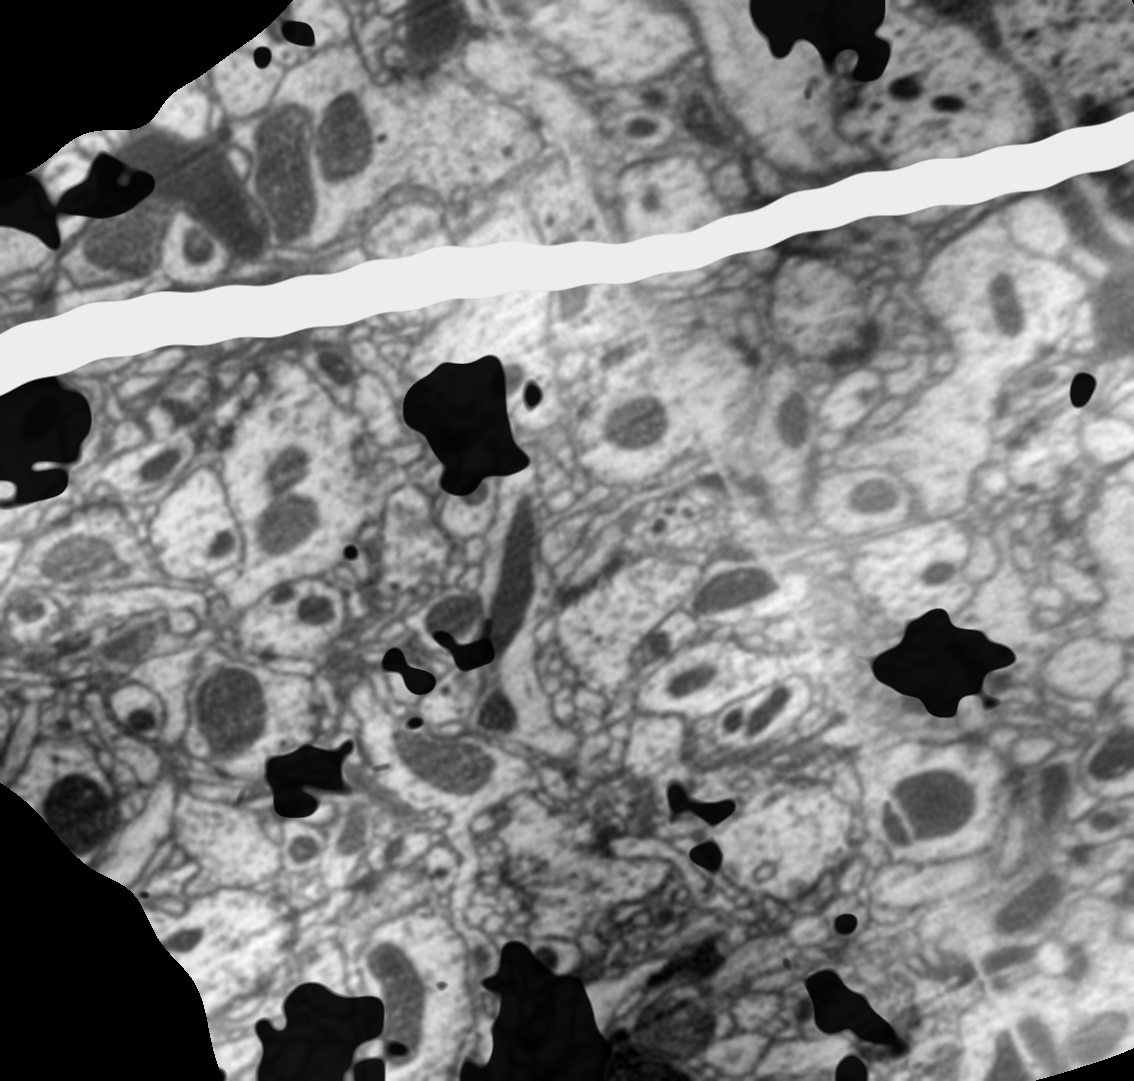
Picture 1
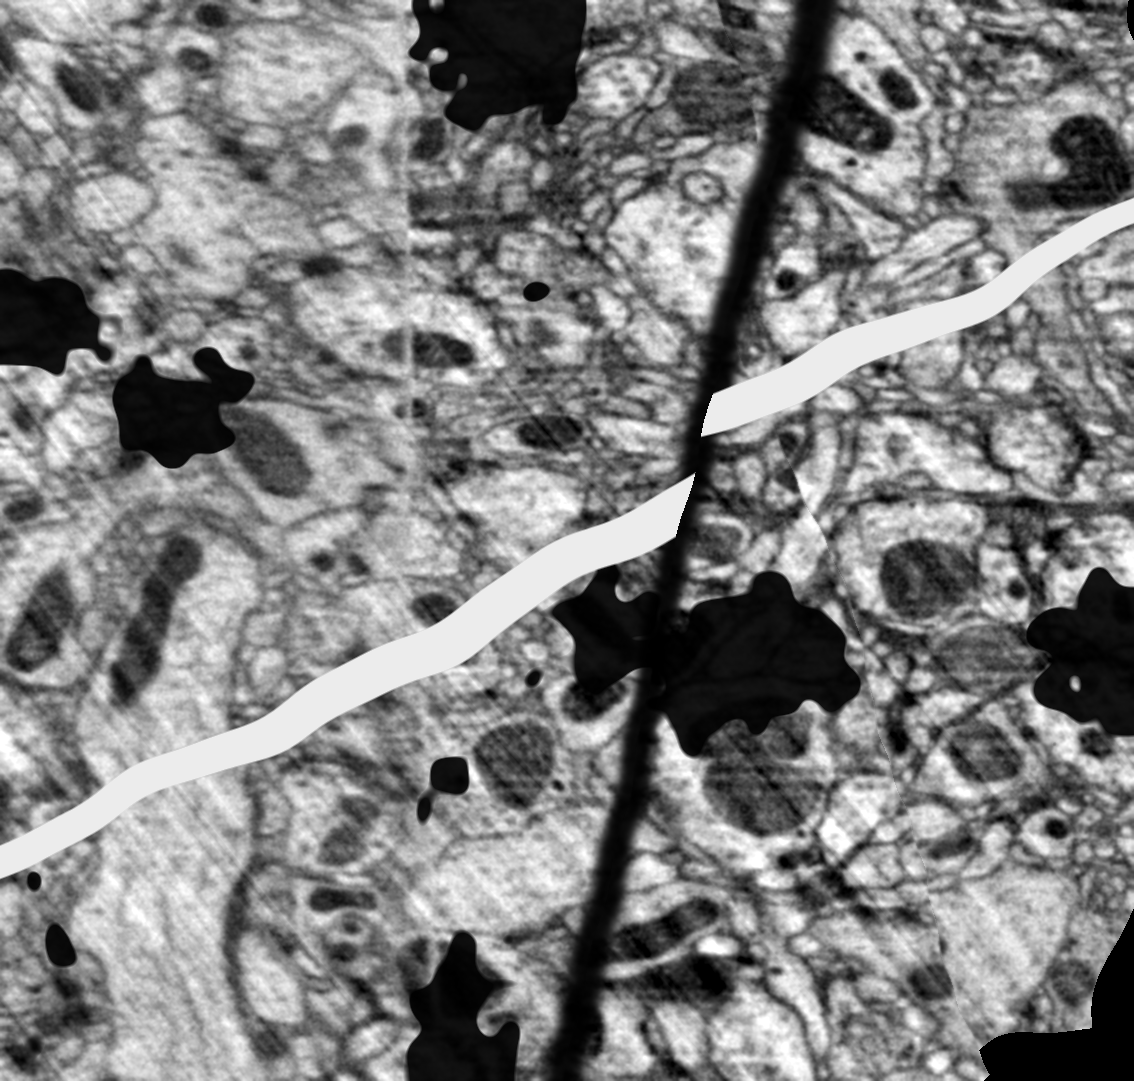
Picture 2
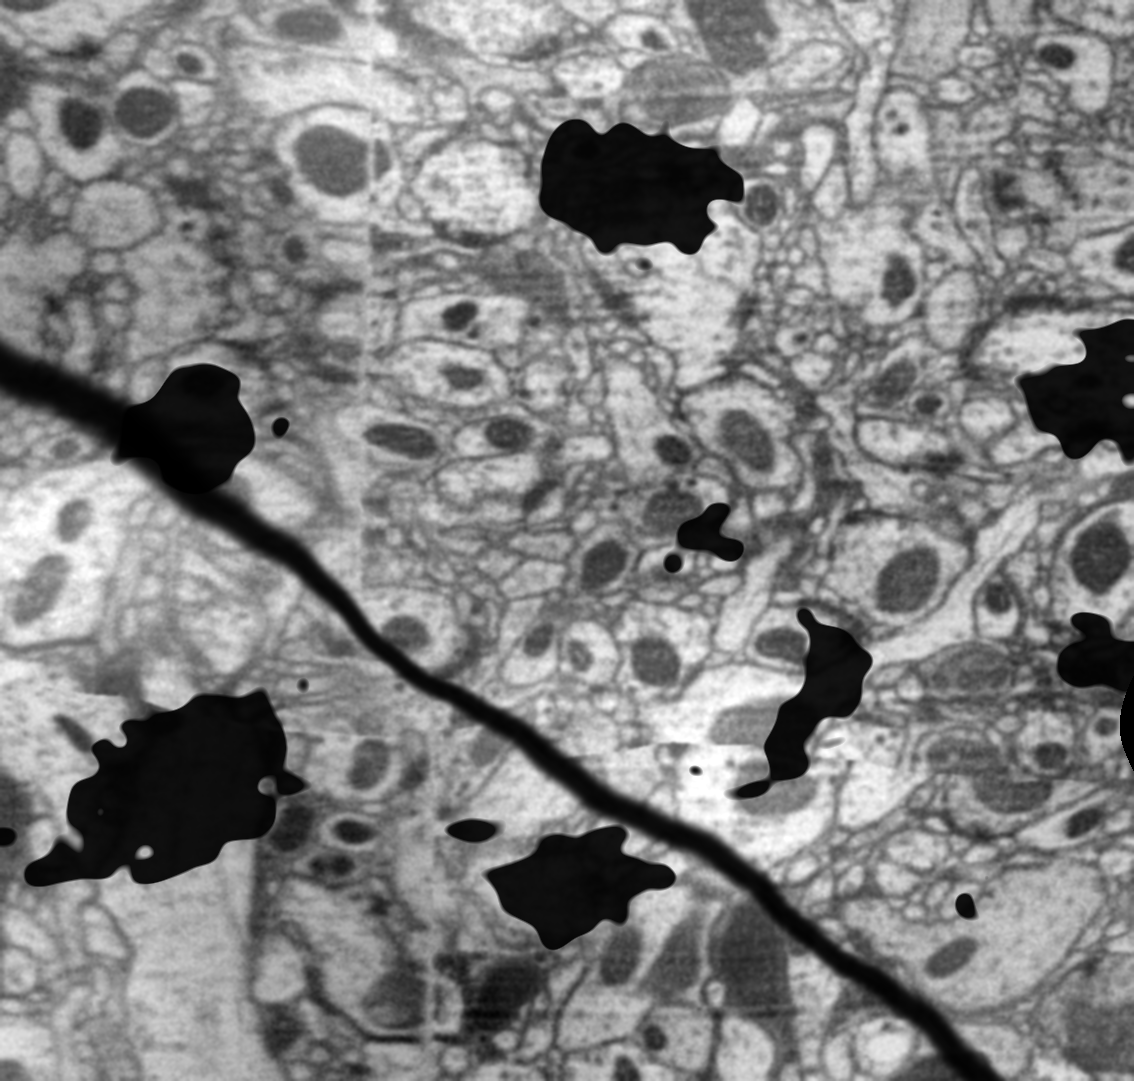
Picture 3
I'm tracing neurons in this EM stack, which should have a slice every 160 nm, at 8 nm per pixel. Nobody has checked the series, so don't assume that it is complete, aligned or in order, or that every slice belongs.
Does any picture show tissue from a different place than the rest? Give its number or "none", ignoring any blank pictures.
none

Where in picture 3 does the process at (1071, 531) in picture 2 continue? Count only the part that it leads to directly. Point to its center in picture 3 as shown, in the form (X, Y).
(1109, 559)

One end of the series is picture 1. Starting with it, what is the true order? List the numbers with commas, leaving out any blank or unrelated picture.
1, 3, 2

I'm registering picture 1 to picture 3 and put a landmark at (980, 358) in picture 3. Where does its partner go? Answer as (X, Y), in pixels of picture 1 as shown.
(271, 920)

